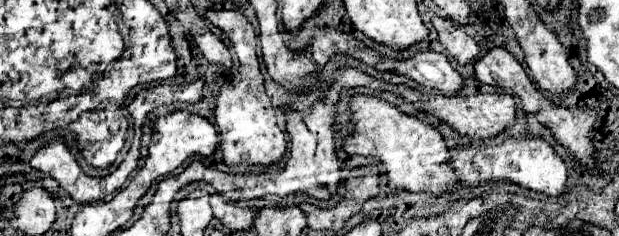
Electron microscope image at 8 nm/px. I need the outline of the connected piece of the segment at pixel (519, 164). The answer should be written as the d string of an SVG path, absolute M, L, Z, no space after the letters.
M518 136L518 138L504 138L500 144L488 146L462 146L458 154L452 158L452 168L456 176L466 182L468 186L478 184L480 180L508 180L520 184L522 188L530 188L536 192L544 192L550 196L558 196L564 192L566 184L566 164L554 152L554 146L548 144L540 136Z

